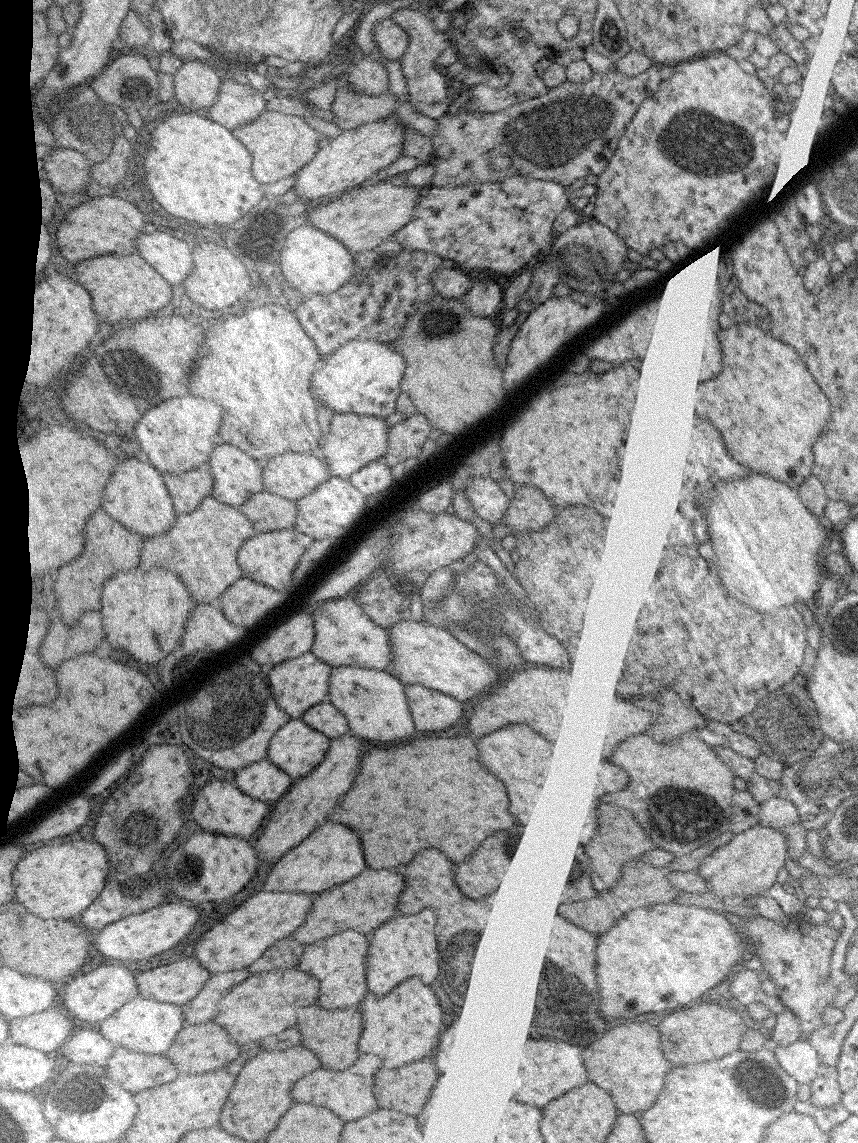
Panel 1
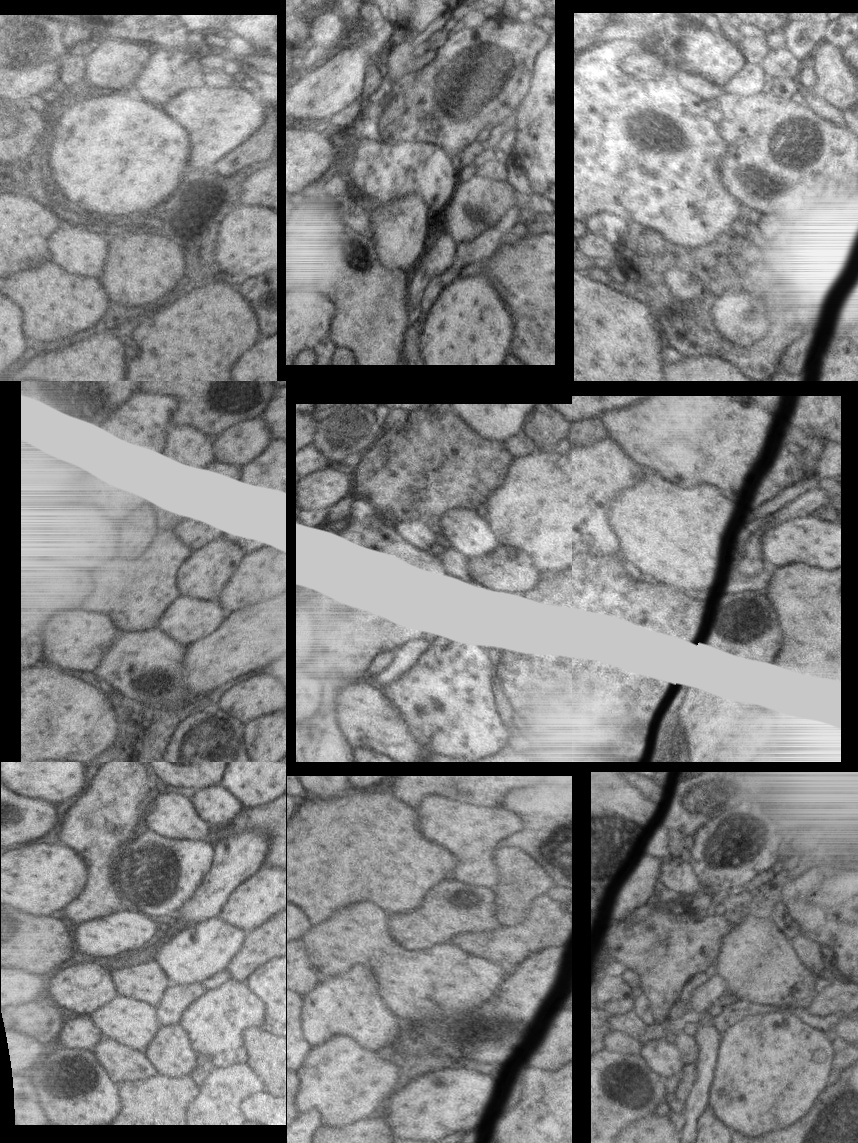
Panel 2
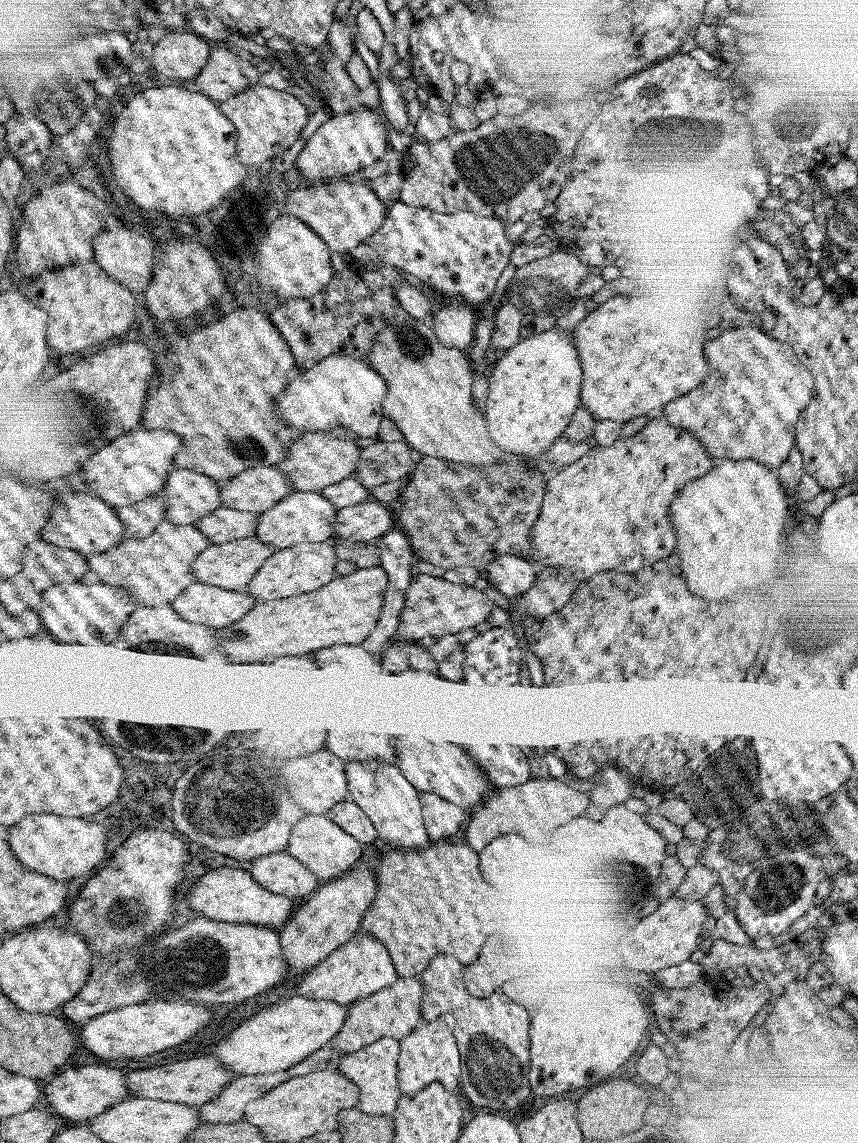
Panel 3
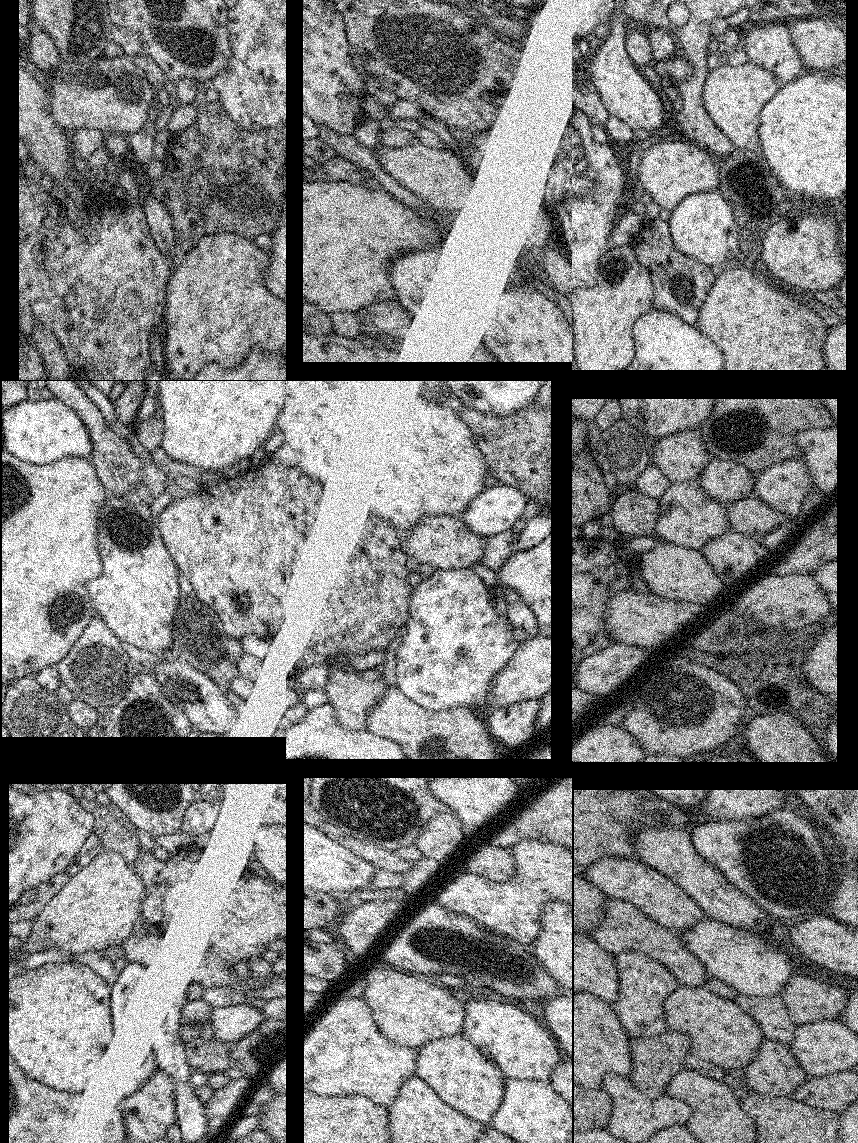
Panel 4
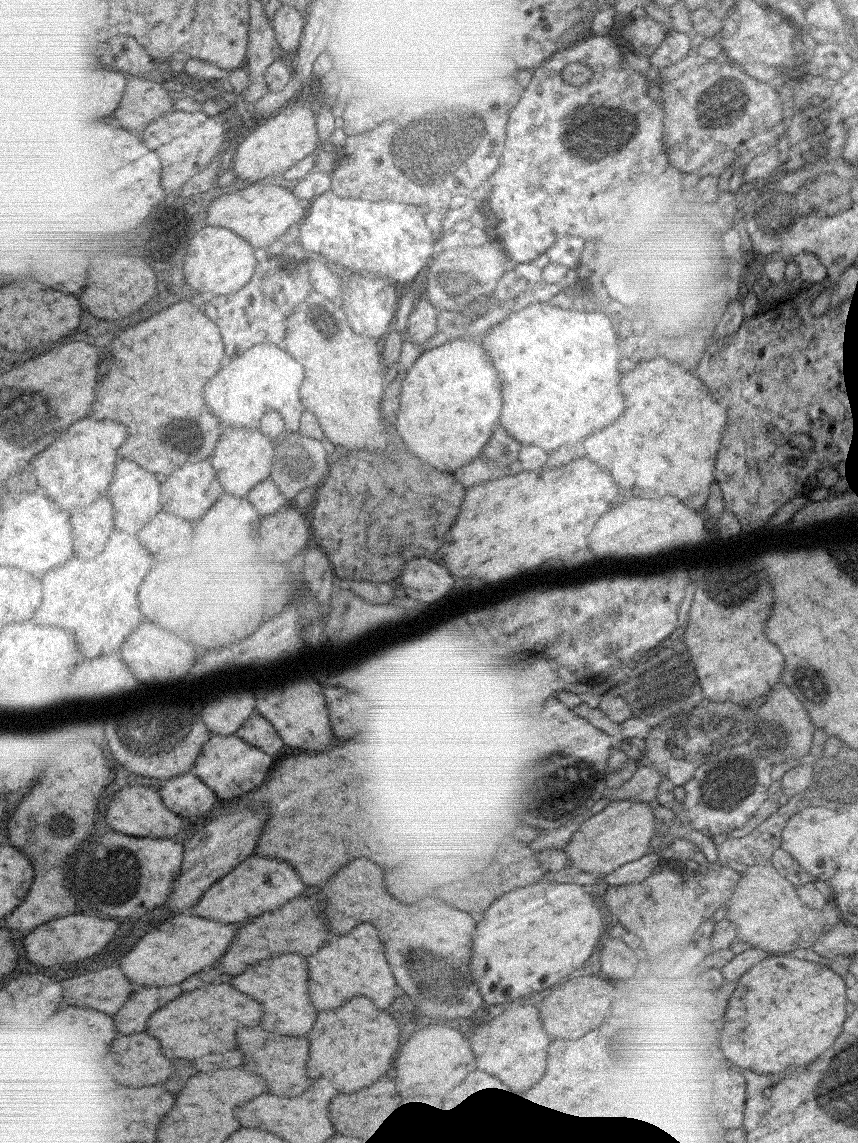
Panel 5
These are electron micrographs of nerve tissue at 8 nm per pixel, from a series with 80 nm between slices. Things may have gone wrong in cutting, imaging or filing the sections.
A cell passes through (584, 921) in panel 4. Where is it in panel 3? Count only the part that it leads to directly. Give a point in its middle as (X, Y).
(492, 1043)

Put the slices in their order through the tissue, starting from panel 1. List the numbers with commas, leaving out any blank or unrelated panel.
1, 3, 5, 2, 4

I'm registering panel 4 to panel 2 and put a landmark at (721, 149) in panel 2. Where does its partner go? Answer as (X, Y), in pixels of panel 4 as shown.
(219, 28)

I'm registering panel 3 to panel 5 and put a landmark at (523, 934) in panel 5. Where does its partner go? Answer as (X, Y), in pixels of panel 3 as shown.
(563, 1030)

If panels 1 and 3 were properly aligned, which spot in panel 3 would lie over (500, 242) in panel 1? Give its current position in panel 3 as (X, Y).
(462, 277)

